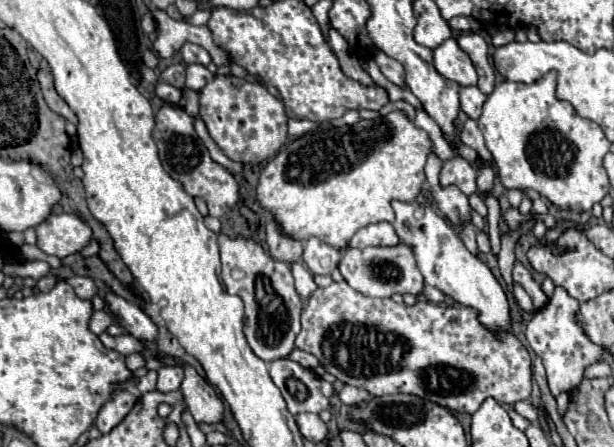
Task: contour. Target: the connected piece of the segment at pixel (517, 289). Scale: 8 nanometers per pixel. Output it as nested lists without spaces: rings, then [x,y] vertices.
[[[514,282],[514,291],[513,294],[519,304],[519,306],[526,312],[532,313],[535,311],[532,300],[530,296],[524,291],[524,288]]]

